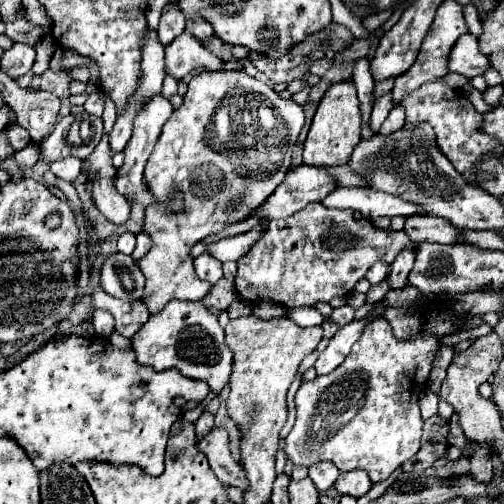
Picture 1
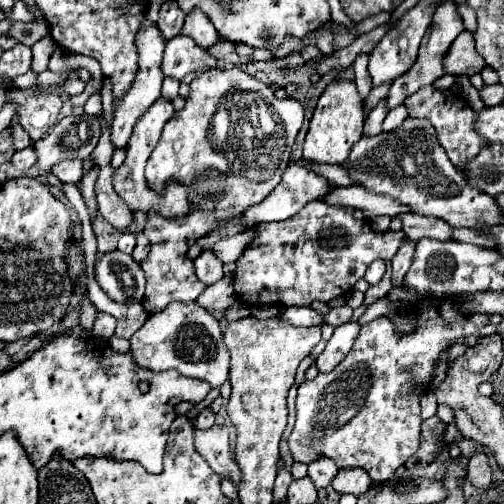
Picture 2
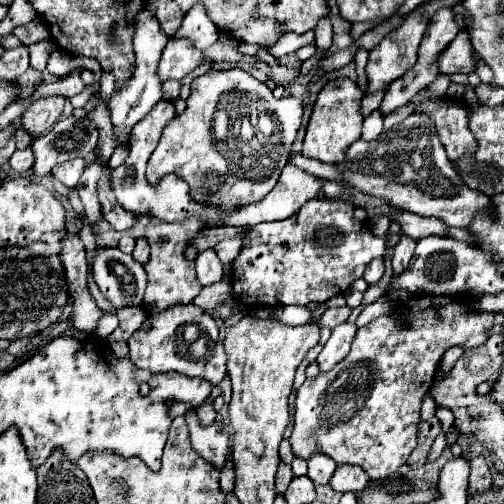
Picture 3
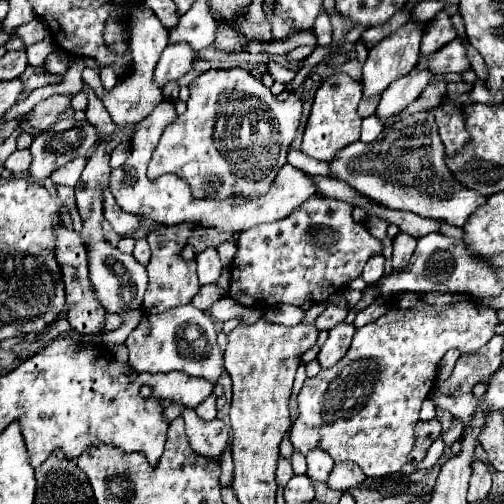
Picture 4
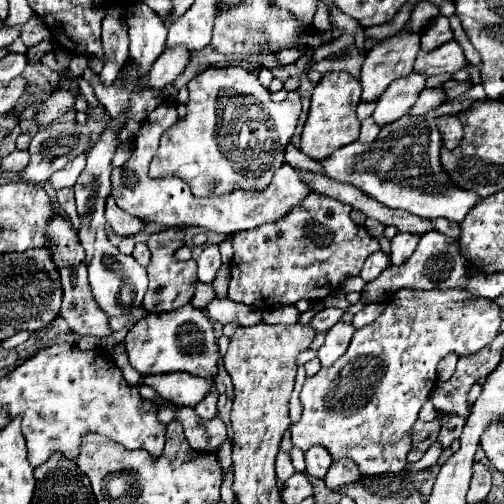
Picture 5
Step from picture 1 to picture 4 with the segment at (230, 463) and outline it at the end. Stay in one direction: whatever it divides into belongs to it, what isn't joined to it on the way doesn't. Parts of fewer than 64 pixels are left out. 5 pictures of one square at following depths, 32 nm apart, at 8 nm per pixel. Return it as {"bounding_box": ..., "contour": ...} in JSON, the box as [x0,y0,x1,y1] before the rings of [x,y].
{"bounding_box":[182,408,228,462],"contour":[[[186,408],[182,412],[182,418],[186,422],[186,434],[190,440],[190,446],[196,454],[208,456],[216,462],[222,460],[222,454],[228,446],[228,428],[222,420],[204,422],[196,416],[192,408]]]}

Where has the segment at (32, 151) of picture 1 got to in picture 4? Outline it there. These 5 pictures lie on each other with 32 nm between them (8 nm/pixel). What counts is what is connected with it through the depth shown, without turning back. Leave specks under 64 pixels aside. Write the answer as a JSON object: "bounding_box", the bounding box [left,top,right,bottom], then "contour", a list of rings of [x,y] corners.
{"bounding_box":[4,150,32,174],"contour":[[[16,150],[4,164],[6,170],[10,170],[12,174],[22,174],[28,170],[28,164],[32,162],[32,154],[28,150]]]}

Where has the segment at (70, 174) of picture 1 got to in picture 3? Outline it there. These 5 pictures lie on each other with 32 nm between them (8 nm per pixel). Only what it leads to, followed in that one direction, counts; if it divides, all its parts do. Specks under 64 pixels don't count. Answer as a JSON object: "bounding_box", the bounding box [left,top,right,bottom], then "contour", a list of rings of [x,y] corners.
{"bounding_box":[52,158,86,186],"contour":[[[80,158],[68,160],[68,162],[64,162],[64,164],[58,164],[58,166],[52,170],[52,176],[54,176],[56,180],[60,180],[64,186],[76,186],[78,180],[80,180],[80,176],[82,176],[82,172],[84,172],[84,166],[86,166],[86,162],[80,160]]]}

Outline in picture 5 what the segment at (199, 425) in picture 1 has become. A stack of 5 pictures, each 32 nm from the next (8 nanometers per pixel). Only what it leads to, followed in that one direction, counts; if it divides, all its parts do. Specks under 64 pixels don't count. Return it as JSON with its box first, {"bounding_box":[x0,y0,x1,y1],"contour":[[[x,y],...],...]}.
{"bounding_box":[194,380,218,420],"contour":[[[210,380],[210,384],[212,384],[210,394],[208,394],[200,404],[196,404],[196,408],[194,408],[196,414],[198,414],[200,418],[204,418],[204,420],[210,420],[210,418],[216,416],[216,400],[218,400],[218,394],[216,394],[216,382]]]}

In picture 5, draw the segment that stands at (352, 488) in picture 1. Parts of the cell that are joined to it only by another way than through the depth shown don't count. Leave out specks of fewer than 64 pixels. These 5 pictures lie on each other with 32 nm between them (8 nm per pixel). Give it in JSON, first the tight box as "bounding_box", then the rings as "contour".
{"bounding_box":[324,460,362,490],"contour":[[[338,460],[338,462],[332,462],[324,482],[328,488],[336,490],[336,488],[342,488],[346,484],[354,484],[360,478],[362,478],[362,474],[356,468],[356,464],[352,464],[352,460]]]}

